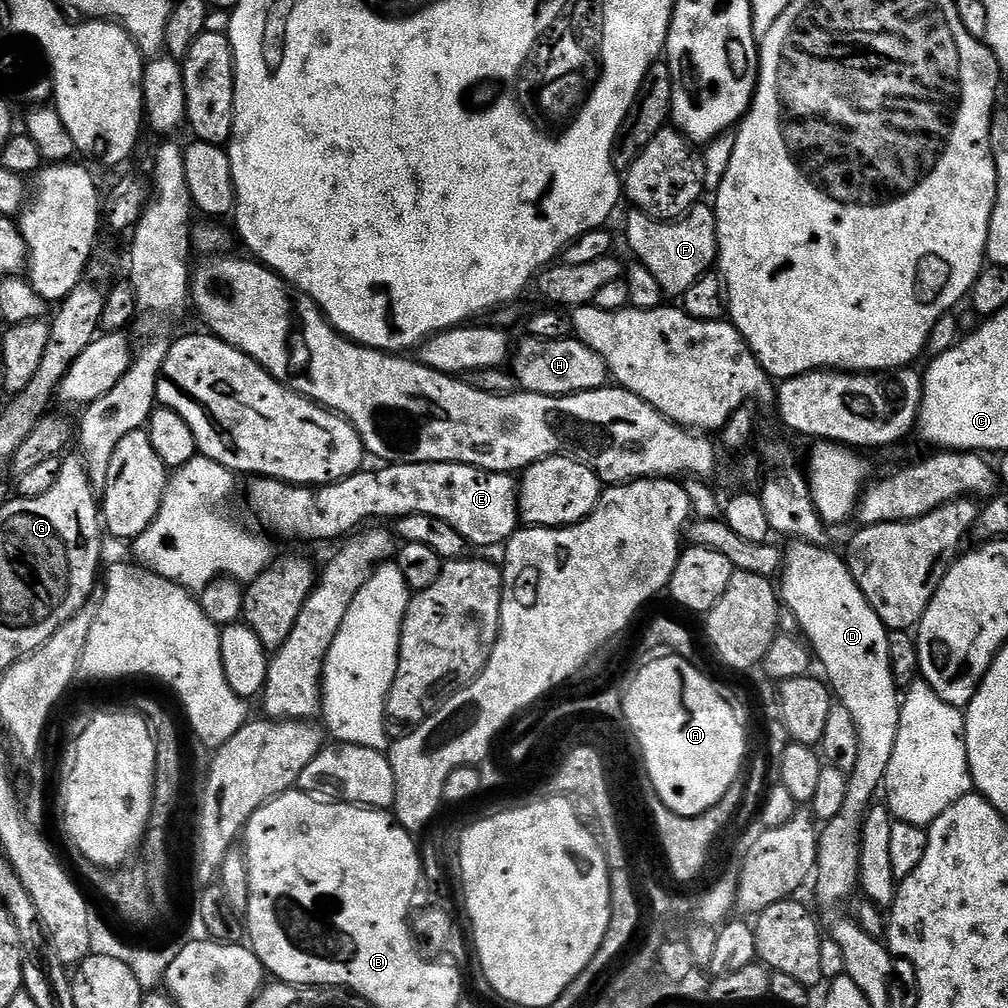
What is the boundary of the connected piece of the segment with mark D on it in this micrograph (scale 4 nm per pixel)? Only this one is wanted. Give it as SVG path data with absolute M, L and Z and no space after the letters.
M792 542L788 544L782 552L782 567L778 573L778 595L782 601L783 607L788 608L794 614L794 618L798 618L798 626L800 632L806 637L806 643L814 653L818 664L824 667L822 671L823 679L832 690L833 697L841 704L846 706L847 712L854 717L854 726L858 726L858 762L854 762L854 770L847 773L848 785L846 786L846 802L842 806L842 811L835 816L834 819L827 821L819 829L818 843L816 845L816 867L814 869L814 884L816 880L816 896L825 904L826 907L832 908L835 904L840 904L843 900L848 900L852 896L852 891L857 891L860 883L860 828L864 825L864 816L868 809L872 807L877 799L878 793L883 789L884 779L886 778L886 766L890 766L890 757L894 755L894 742L898 742L898 726L900 725L900 702L901 697L898 695L898 689L894 682L894 674L890 670L890 642L888 641L888 633L890 629L882 622L882 618L878 618L878 614L874 614L874 610L870 606L870 602L866 602L866 594L862 594L862 590L858 586L858 582L854 582L854 578L850 574L845 557L840 556L836 552L831 552L828 546L820 547L814 544Z

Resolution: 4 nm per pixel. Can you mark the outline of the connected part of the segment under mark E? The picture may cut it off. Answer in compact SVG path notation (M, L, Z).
M450 462L385 463L377 472L368 471L355 472L350 478L333 484L287 484L281 480L256 478L251 481L253 484L248 488L248 508L256 515L261 529L269 528L269 530L264 530L271 533L273 537L285 536L288 540L337 539L336 541L339 541L369 522L384 522L387 516L399 518L410 514L430 514L430 518L442 518L442 522L454 526L454 530L462 534L462 538L468 545L476 547L477 544L480 548L492 548L495 544L507 545L509 538L517 532L518 525L521 523L518 507L518 480L515 475Z

